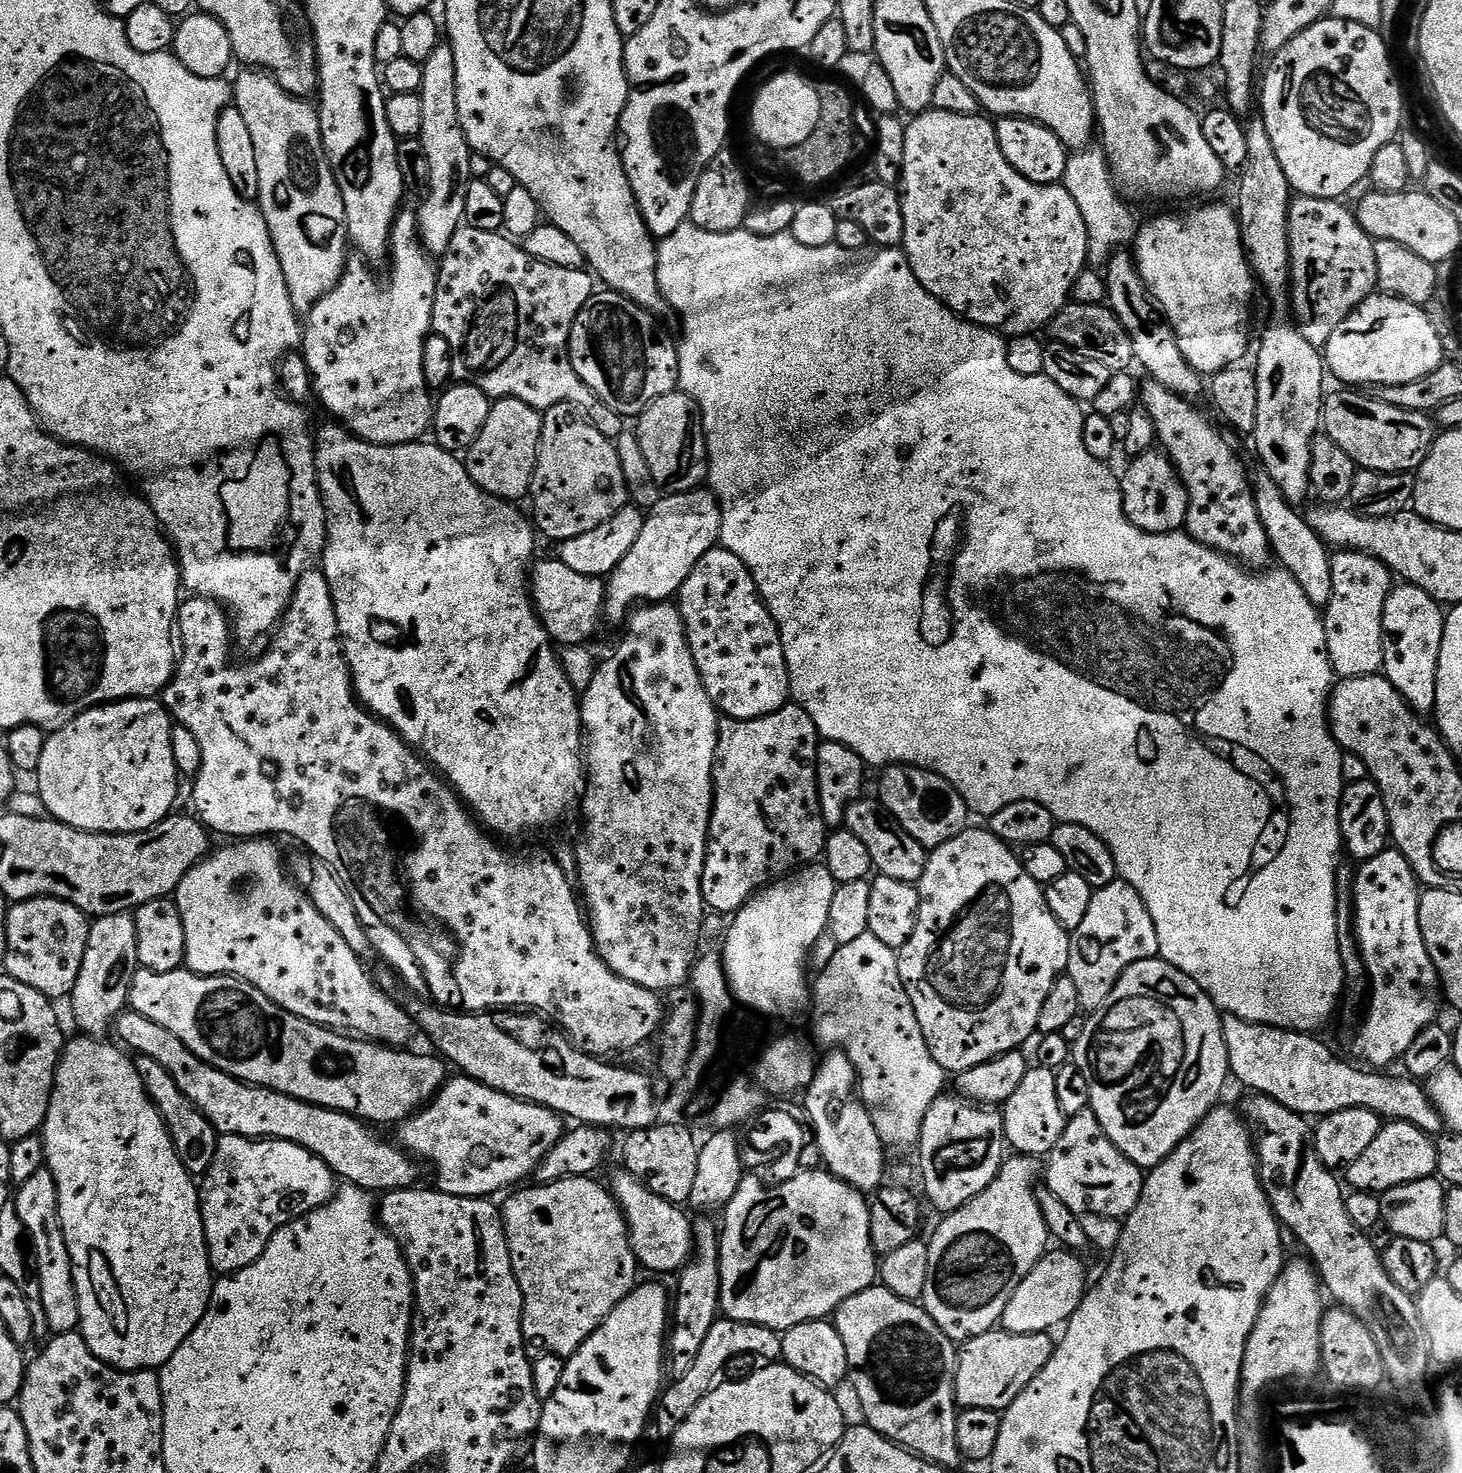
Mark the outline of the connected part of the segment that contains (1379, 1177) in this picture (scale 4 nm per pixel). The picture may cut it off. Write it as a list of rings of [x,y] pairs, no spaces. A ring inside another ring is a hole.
[[[1401,1120],[1388,1122],[1381,1127],[1378,1138],[1346,1170],[1347,1187],[1358,1192],[1383,1194],[1394,1186],[1418,1182],[1435,1177],[1438,1172],[1438,1144],[1418,1126]]]

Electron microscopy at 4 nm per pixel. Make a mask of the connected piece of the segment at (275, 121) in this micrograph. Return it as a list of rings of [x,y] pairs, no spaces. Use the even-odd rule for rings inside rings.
[[[244,70],[234,80],[234,107],[240,111],[254,142],[254,158],[258,158],[260,195],[258,207],[266,218],[274,250],[290,292],[290,302],[297,313],[306,314],[325,294],[334,290],[342,278],[344,266],[350,259],[348,228],[344,225],[344,203],[338,182],[324,154],[320,137],[320,118],[307,99],[291,96],[273,76],[263,70]]]

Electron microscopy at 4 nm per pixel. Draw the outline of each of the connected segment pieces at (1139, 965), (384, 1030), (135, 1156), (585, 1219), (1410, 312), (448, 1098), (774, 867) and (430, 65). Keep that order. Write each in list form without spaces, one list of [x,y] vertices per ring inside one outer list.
[[[1159,958],[1134,962],[1134,966],[1127,968],[1122,978],[1118,978],[1106,1002],[1102,1002],[1102,1006],[1098,1006],[1098,1010],[1085,1019],[1082,1038],[1078,1038],[1078,1042],[1074,1045],[1074,1063],[1082,1070],[1082,1074],[1086,1074],[1086,1082],[1090,1082],[1090,1102],[1092,1103],[1090,1111],[1098,1118],[1102,1130],[1110,1138],[1110,1142],[1114,1142],[1114,1146],[1118,1146],[1118,1150],[1126,1154],[1126,1158],[1130,1158],[1130,1162],[1134,1162],[1142,1170],[1151,1170],[1159,1166],[1200,1125],[1202,1118],[1206,1118],[1206,1114],[1221,1103],[1220,1095],[1224,1092],[1224,1083],[1230,1080],[1224,1041],[1224,1021],[1220,1009],[1205,994],[1202,986],[1194,982],[1194,978],[1182,974],[1182,970],[1170,966]]]
[[[244,838],[239,842],[229,844],[232,844],[229,848],[220,848],[217,852],[215,849],[211,854],[205,856],[199,864],[195,864],[186,874],[186,878],[182,878],[182,882],[174,893],[176,905],[182,914],[182,926],[186,930],[184,964],[187,971],[197,972],[199,976],[237,976],[239,980],[250,982],[258,990],[262,990],[262,994],[266,994],[266,998],[270,998],[270,1002],[282,1006],[282,1010],[286,1010],[298,1018],[306,1018],[306,1022],[314,1022],[323,1028],[332,1028],[335,1032],[343,1032],[357,1038],[371,1040],[381,1046],[407,1045],[404,1043],[411,1038],[412,1032],[414,1033],[411,1018],[391,995],[378,987],[373,980],[373,973],[369,969],[364,969],[365,961],[356,956],[354,950],[350,950],[346,938],[342,938],[342,934],[338,934],[338,930],[334,930],[334,926],[330,926],[330,922],[326,922],[326,918],[322,918],[322,914],[318,914],[318,910],[312,899],[308,897],[307,891],[293,879],[289,869],[288,872],[284,869],[284,860],[280,857],[279,846],[276,845],[279,843],[268,838]]]
[[[83,1034],[77,1037],[77,1040],[69,1039],[64,1045],[64,1051],[60,1053],[60,1065],[56,1067],[56,1085],[50,1098],[48,1116],[44,1120],[42,1139],[46,1167],[52,1171],[58,1190],[62,1234],[72,1259],[72,1273],[80,1311],[78,1331],[83,1336],[86,1346],[90,1346],[92,1353],[111,1368],[119,1368],[122,1372],[159,1370],[172,1357],[174,1350],[178,1350],[178,1346],[182,1346],[182,1342],[190,1338],[194,1326],[202,1322],[208,1303],[212,1301],[214,1273],[208,1257],[206,1234],[200,1213],[200,1189],[197,1181],[178,1158],[168,1127],[164,1125],[164,1119],[160,1117],[159,1108],[148,1096],[133,1057],[127,1051],[117,1047],[115,1043],[103,1044],[105,1042],[103,1039],[89,1038]]]
[[[579,1176],[555,1180],[553,1184],[537,1183],[535,1187],[513,1191],[509,1195],[513,1196],[502,1204],[512,1269],[524,1299],[522,1330],[525,1341],[533,1349],[540,1348],[536,1350],[567,1358],[578,1351],[582,1342],[586,1342],[586,1338],[606,1322],[614,1306],[618,1306],[618,1302],[622,1302],[622,1298],[629,1296],[636,1287],[638,1263],[631,1248],[628,1223],[603,1183],[600,1185],[592,1176]]]
[[[1373,294],[1362,301],[1330,334],[1330,342],[1322,350],[1326,368],[1341,380],[1344,386],[1360,386],[1356,384],[1372,384],[1371,386],[1398,386],[1406,382],[1418,382],[1418,378],[1426,378],[1438,366],[1445,363],[1444,347],[1440,341],[1440,329],[1427,316],[1425,309],[1419,304],[1411,304],[1396,296]]]
[[[456,1074],[445,1080],[440,1092],[430,1103],[412,1113],[399,1125],[398,1144],[417,1161],[424,1162],[424,1159],[428,1159],[432,1163],[432,1168],[436,1171],[435,1187],[439,1191],[451,1196],[492,1198],[495,1197],[495,1192],[500,1192],[503,1188],[515,1189],[524,1182],[519,1180],[535,1173],[542,1158],[546,1158],[546,1154],[550,1154],[550,1150],[554,1150],[554,1146],[564,1137],[566,1125],[563,1123],[565,1121],[549,1108],[500,1093],[482,1081],[472,1080],[468,1075]]]
[[[789,702],[774,714],[762,718],[754,718],[753,720],[724,718],[720,720],[718,746],[712,767],[712,817],[708,823],[708,853],[704,859],[704,869],[702,870],[704,902],[713,913],[735,914],[739,912],[742,905],[747,900],[751,900],[761,888],[766,888],[769,884],[819,861],[823,857],[826,825],[820,809],[818,786],[816,785],[816,759],[821,743],[820,733],[816,731],[814,726],[814,718],[810,718],[810,714],[806,714],[806,710],[802,710],[795,702]]]
[[[442,42],[426,58],[422,65],[422,86],[419,93],[422,102],[422,130],[418,139],[422,142],[422,150],[426,150],[426,162],[430,164],[428,187],[423,193],[420,208],[416,212],[416,225],[420,227],[420,240],[429,256],[439,258],[444,255],[446,246],[450,246],[450,238],[464,224],[464,211],[466,210],[466,190],[472,180],[470,174],[470,158],[472,149],[468,146],[468,139],[462,130],[462,122],[458,114],[458,66],[454,66],[454,50],[451,43]]]

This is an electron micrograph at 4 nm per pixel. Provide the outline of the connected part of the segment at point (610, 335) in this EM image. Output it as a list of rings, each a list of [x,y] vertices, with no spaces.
[[[611,290],[597,291],[582,306],[572,327],[570,362],[590,390],[610,410],[625,418],[639,417],[658,398],[677,391],[680,353],[677,341],[660,329],[655,315]]]

